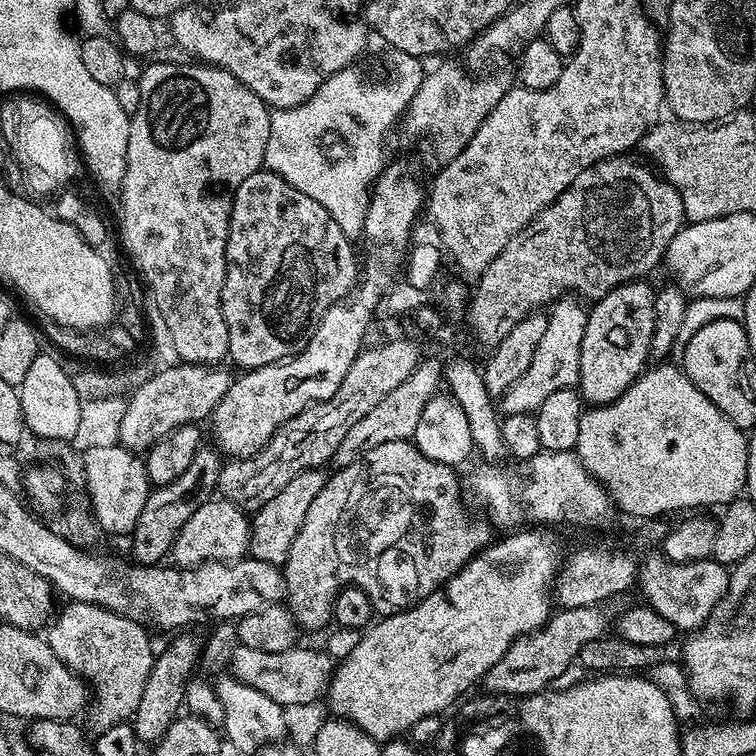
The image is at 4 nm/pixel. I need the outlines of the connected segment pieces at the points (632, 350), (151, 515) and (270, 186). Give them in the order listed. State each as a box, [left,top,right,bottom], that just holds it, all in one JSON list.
[[578,280,656,405],[132,446,222,566],[222,170,358,370]]

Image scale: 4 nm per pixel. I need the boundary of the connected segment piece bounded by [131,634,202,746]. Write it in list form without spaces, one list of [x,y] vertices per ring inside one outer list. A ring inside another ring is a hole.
[[[188,634],[173,635],[168,649],[161,656],[159,653],[153,659],[150,678],[146,680],[146,690],[142,690],[142,702],[138,702],[138,710],[131,721],[132,729],[135,730],[141,745],[152,746],[160,741],[169,726],[178,719],[178,713],[185,707],[186,686],[194,676],[192,667],[195,669],[200,663],[202,640],[201,637],[184,635]],[[179,708],[181,709],[179,710]]]

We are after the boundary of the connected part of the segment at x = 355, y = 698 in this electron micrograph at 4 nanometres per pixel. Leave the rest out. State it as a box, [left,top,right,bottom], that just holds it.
[326,530,562,742]

